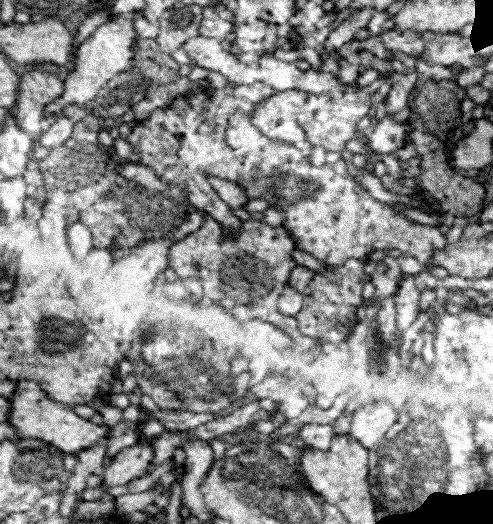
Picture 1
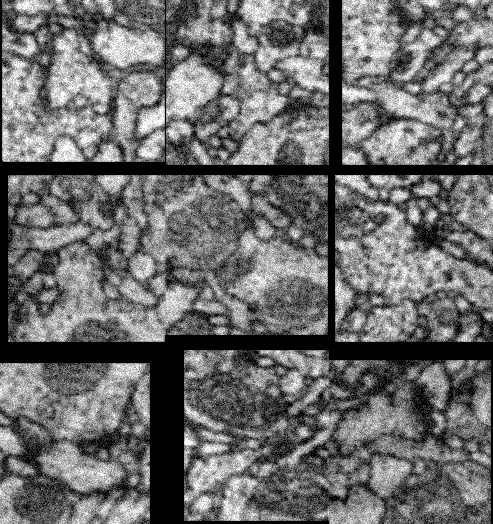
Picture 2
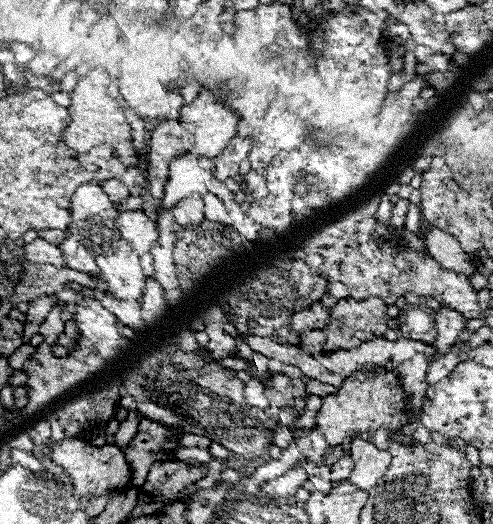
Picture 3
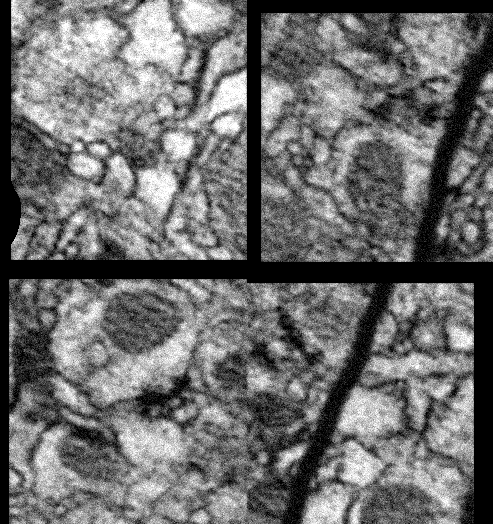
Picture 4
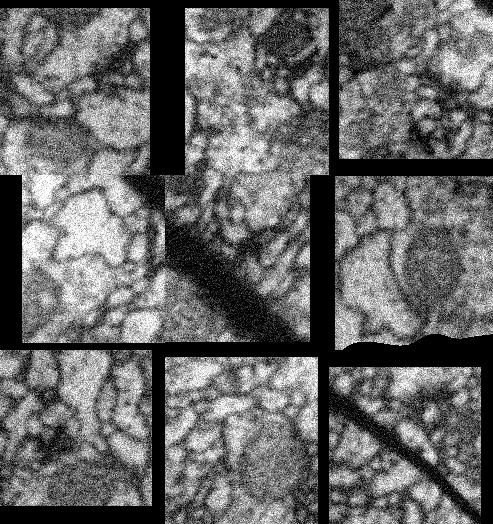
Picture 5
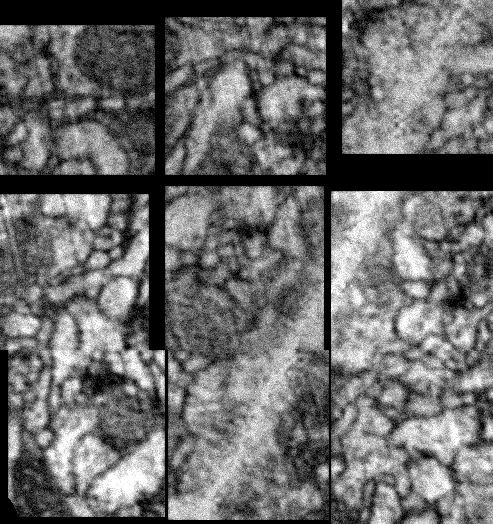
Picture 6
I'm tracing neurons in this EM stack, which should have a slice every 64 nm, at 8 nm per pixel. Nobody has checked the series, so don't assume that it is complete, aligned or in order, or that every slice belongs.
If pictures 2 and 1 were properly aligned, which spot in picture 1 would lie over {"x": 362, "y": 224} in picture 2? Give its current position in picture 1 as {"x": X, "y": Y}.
{"x": 301, "y": 187}

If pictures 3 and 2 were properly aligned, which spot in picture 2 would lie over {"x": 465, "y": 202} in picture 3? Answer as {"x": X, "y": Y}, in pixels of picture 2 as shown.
{"x": 491, "y": 203}

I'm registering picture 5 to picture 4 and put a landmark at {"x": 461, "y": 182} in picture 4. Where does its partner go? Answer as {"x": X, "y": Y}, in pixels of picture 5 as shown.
{"x": 190, "y": 497}

